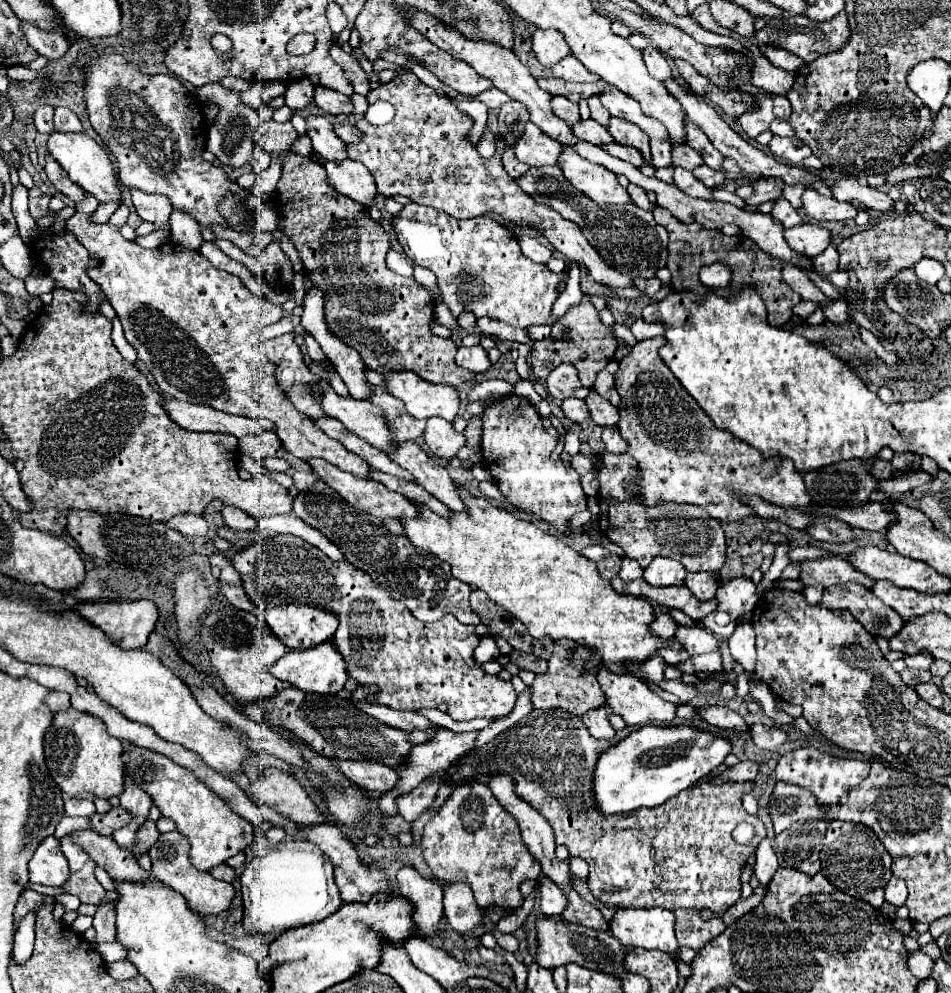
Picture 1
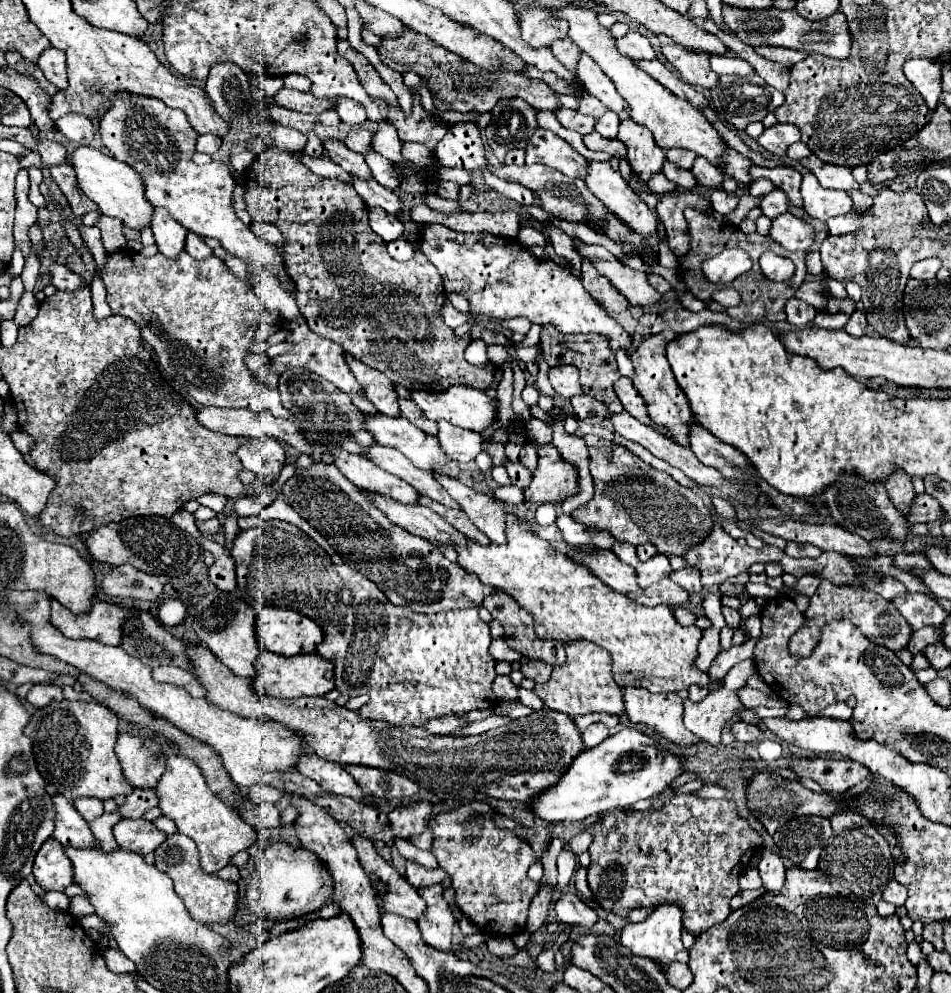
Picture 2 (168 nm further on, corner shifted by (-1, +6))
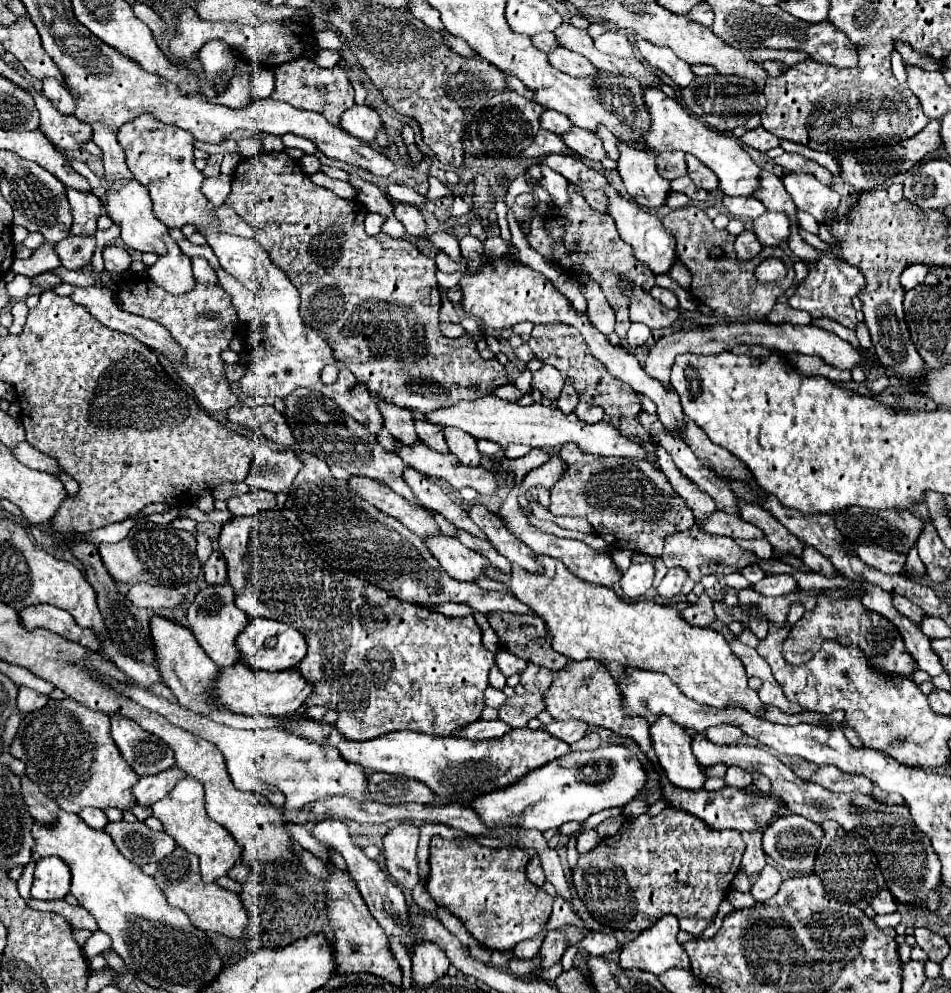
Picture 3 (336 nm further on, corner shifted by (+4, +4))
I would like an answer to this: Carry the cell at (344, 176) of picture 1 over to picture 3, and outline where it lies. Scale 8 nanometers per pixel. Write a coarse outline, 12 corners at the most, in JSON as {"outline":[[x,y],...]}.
{"outline":[[395,203],[409,235],[425,239],[425,219],[413,205]]}

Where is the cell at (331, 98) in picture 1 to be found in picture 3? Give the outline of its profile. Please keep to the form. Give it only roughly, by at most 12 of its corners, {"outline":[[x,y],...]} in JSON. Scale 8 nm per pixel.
{"outline":[[367,105],[341,117],[341,129],[369,143],[383,129],[381,117]]}

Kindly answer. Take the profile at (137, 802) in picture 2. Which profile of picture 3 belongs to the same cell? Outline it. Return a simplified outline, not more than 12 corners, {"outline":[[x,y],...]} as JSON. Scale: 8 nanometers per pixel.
{"outline":[[169,767],[133,787],[139,805],[165,797],[185,773]]}

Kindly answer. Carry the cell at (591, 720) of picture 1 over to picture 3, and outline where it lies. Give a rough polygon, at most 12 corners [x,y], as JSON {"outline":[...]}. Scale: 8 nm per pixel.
{"outline":[[594,730],[571,745],[571,751],[593,751],[601,738]]}

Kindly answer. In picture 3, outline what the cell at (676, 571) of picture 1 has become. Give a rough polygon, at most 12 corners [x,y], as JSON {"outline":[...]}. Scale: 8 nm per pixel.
{"outline":[[631,565],[619,587],[627,599],[649,593],[653,565]]}

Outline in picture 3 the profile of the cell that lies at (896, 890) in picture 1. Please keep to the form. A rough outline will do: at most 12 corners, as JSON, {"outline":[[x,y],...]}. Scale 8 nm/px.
{"outline":[[889,889],[873,897],[871,907],[877,915],[897,911]]}

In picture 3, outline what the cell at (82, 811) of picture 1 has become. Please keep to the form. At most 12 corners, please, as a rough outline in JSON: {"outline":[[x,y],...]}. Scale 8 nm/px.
{"outline":[[83,809],[79,813],[93,829],[103,829],[109,823],[103,811]]}

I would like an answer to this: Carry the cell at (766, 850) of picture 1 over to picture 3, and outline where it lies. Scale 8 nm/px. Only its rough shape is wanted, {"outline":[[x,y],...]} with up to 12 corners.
{"outline":[[767,865],[755,881],[755,901],[771,899],[781,885],[781,875]]}

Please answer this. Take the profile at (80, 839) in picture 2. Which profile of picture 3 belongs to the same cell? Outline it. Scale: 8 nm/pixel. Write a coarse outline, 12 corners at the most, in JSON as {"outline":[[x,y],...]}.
{"outline":[[27,775],[21,795],[35,821],[55,821],[57,803]]}

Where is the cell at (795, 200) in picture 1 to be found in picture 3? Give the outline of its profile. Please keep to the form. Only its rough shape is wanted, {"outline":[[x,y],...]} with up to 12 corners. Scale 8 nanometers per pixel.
{"outline":[[799,211],[799,225],[817,235],[817,221],[809,213]]}

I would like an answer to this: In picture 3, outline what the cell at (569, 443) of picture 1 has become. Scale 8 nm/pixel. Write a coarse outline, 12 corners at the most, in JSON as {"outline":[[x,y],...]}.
{"outline":[[487,395],[427,413],[477,439],[583,453],[657,457],[611,421]]}

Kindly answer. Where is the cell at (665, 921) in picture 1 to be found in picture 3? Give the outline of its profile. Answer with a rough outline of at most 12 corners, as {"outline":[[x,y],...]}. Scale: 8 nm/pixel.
{"outline":[[661,917],[621,947],[621,969],[656,976],[691,969],[677,917]]}

